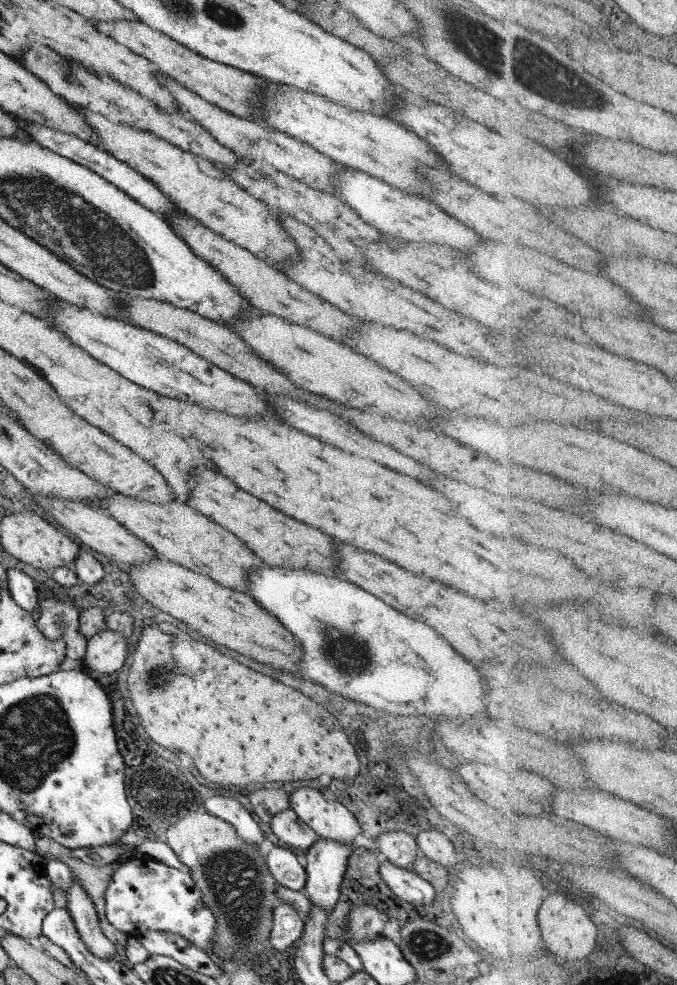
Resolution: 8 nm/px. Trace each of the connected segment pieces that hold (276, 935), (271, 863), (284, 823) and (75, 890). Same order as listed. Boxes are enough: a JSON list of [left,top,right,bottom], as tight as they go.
[[268,901,303,952],[265,845,306,891],[269,807,318,851],[66,878,118,959]]

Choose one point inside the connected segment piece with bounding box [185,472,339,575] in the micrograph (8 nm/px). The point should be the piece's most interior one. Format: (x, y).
(276, 541)

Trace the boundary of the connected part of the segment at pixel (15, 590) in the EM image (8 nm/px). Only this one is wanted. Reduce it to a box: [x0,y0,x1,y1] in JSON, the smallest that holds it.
[6,568,38,614]

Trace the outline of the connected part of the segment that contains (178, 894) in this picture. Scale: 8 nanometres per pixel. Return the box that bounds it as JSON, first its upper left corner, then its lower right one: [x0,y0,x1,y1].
[104,854,215,954]

